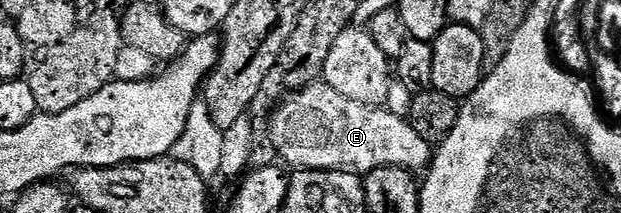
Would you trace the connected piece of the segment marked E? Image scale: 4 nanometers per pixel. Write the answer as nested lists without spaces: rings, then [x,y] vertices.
[[[321,80],[305,90],[290,94],[272,111],[268,121],[278,159],[282,163],[290,162],[297,170],[342,170],[348,174],[364,176],[384,166],[402,166],[405,170],[421,172],[435,157],[434,147],[427,140],[423,140],[419,132],[415,132],[408,117],[400,118],[380,106],[356,103],[346,96],[341,96],[335,88]]]

